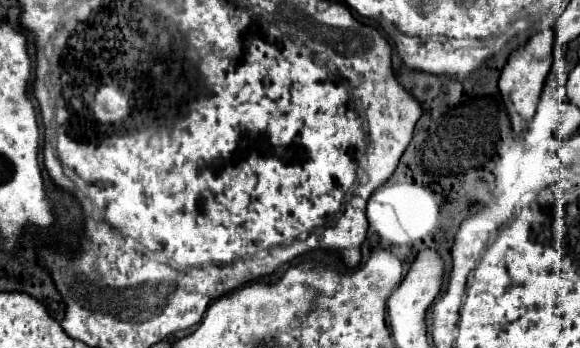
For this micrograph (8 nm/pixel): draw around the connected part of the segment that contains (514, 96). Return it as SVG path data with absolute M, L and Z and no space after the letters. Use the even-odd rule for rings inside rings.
M539 31L535 37L527 41L527 45L515 53L511 53L501 77L499 77L499 93L507 107L507 115L511 121L511 129L525 133L527 123L537 111L539 95L545 83L545 77L553 65L553 31Z

